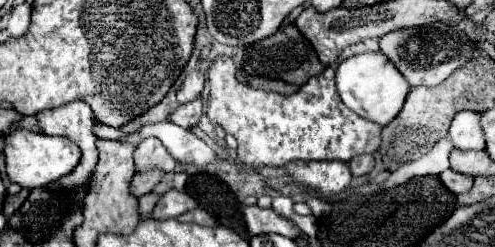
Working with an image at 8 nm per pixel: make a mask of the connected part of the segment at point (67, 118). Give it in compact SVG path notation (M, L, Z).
M71 102L71 104L65 104L61 108L55 108L55 110L43 110L43 112L37 114L37 118L39 118L41 132L51 134L51 136L65 136L65 138L69 138L71 142L75 142L81 148L79 166L71 174L63 176L59 182L53 182L47 188L49 190L57 190L59 186L83 186L89 180L89 176L91 176L91 172L93 172L93 168L97 164L97 148L95 148L95 140L97 138L93 134L93 122L95 120L93 120L93 112L91 112L89 104L85 104L85 102Z

